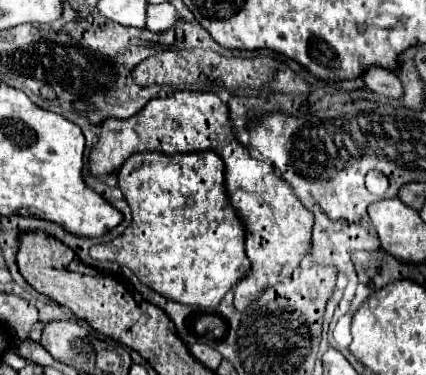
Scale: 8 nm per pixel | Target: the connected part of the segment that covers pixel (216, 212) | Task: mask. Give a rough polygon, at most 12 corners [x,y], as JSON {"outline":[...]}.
{"outline":[[214,150],[118,172],[132,224],[94,246],[180,304],[250,270]]}

